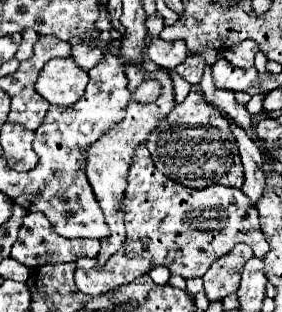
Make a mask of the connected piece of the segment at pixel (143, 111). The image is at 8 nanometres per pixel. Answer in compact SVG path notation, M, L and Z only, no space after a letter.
M126 65L126 75L128 75L128 89L130 93L134 93L146 79L154 79L162 85L162 93L158 95L156 101L152 103L136 103L136 101L130 101L126 105L126 117L116 125L112 127L110 131L106 131L106 135L102 135L88 151L86 155L86 175L88 175L88 181L92 185L92 191L104 211L104 217L106 217L106 223L110 227L110 237L102 239L100 241L100 253L96 257L96 269L102 269L102 265L106 265L106 261L122 247L126 235L124 235L124 221L122 221L122 197L124 197L124 191L126 191L126 177L128 177L128 167L130 167L130 161L132 161L132 153L134 153L134 147L144 143L148 139L148 133L152 129L156 129L160 125L160 121L172 111L172 107L176 105L174 103L174 91L172 91L172 79L164 73L164 71L156 71L156 73L148 73L144 71L142 67L138 65Z

